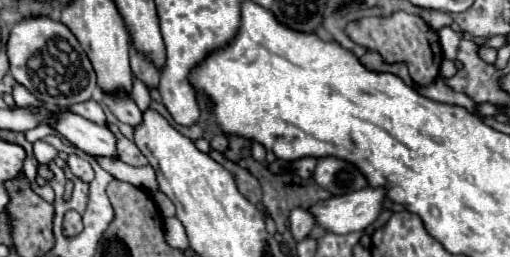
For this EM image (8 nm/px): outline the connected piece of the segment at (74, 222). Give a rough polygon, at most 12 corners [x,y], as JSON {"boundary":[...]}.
{"boundary":[[76,211],[64,215],[64,233],[78,235],[82,217]]}

